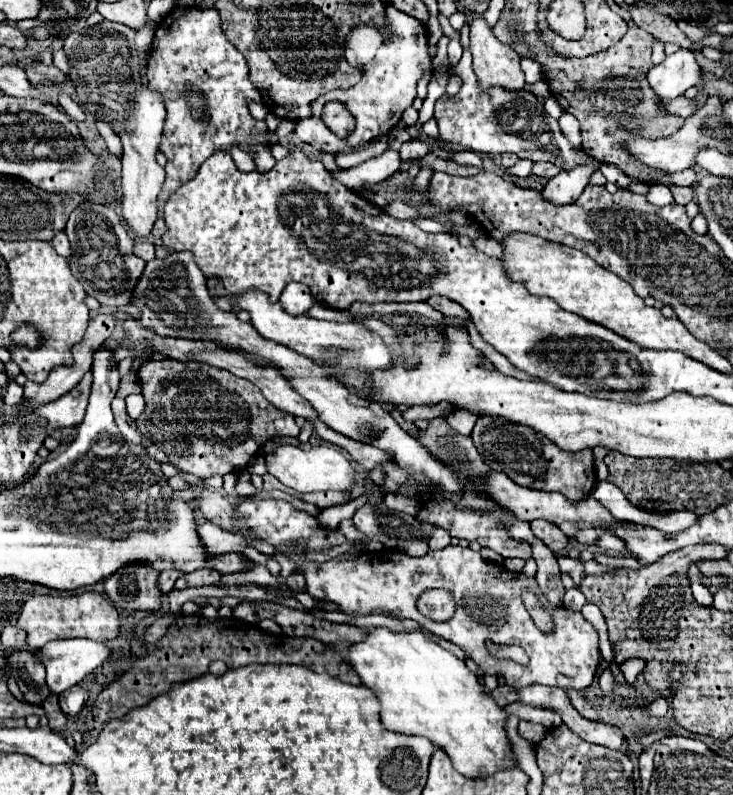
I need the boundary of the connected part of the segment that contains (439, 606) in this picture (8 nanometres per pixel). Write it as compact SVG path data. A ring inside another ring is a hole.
M430 589L424 591L418 601L416 607L422 615L426 615L432 621L446 621L454 617L456 611L456 603L454 597L450 595L450 591L442 591L442 589Z

